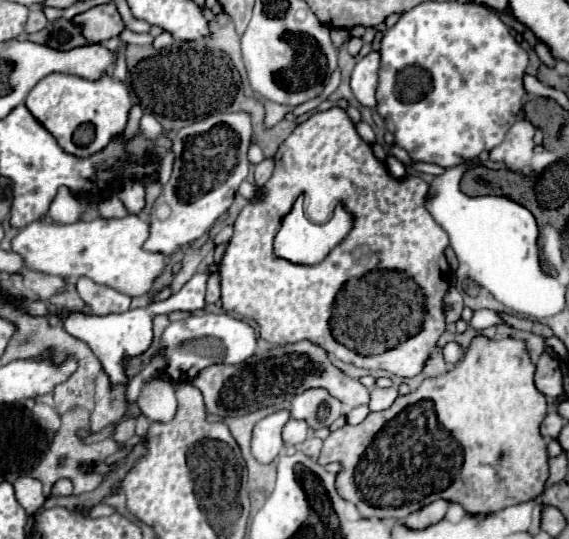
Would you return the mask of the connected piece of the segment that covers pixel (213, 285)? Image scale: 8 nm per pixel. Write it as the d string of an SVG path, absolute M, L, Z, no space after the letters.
M211 273L207 279L207 295L205 301L207 303L217 303L221 299L221 289L219 289L219 273Z

